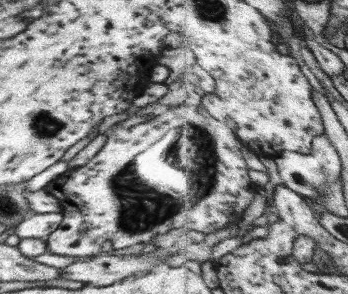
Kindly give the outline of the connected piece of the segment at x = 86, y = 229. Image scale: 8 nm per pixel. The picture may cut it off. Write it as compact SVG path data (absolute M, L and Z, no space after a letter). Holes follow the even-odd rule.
M207 104L157 108L152 119L128 129L117 128L102 145L86 164L68 170L44 188L58 199L63 213L59 227L44 240L52 254L84 259L146 242L156 234L172 238L176 231L194 230L210 235L241 221L244 211L256 198L254 180L244 156L245 144L234 128L212 116ZM134 156L158 156L162 160L158 172L150 176L150 180L158 180L158 192L138 178L132 167Z

